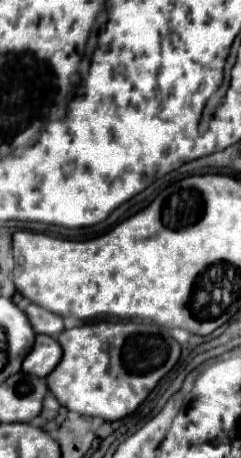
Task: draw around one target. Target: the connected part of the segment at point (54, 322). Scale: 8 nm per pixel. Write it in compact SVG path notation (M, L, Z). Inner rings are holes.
M30 304L26 308L26 314L28 314L28 320L30 324L34 326L34 330L38 334L48 334L48 336L56 336L64 330L64 322L62 322L62 316L58 314L52 314L36 304Z

